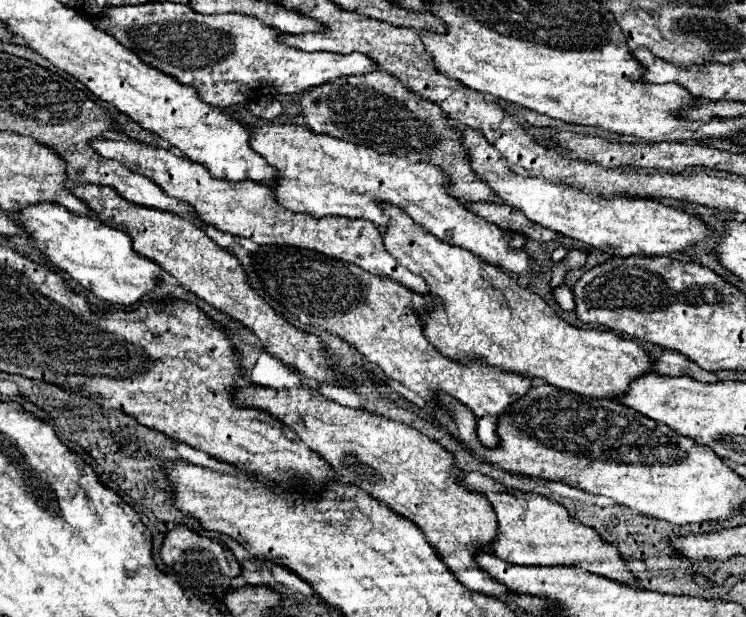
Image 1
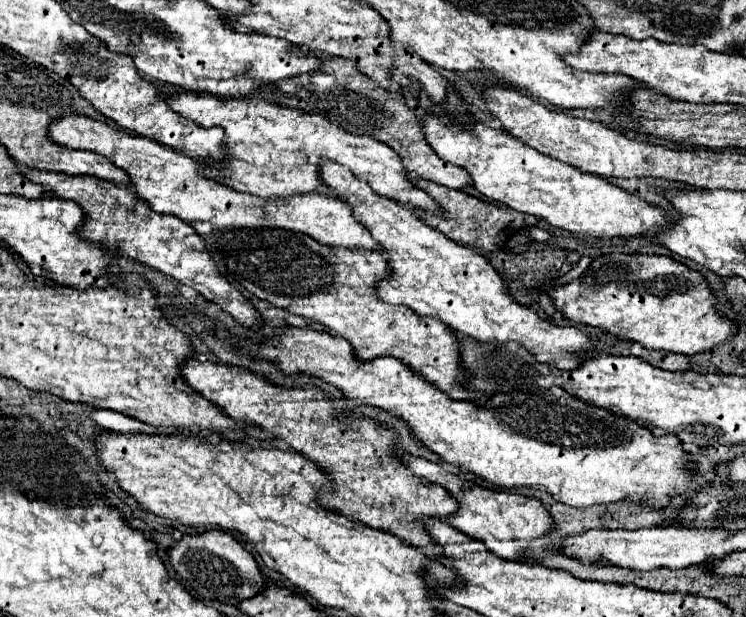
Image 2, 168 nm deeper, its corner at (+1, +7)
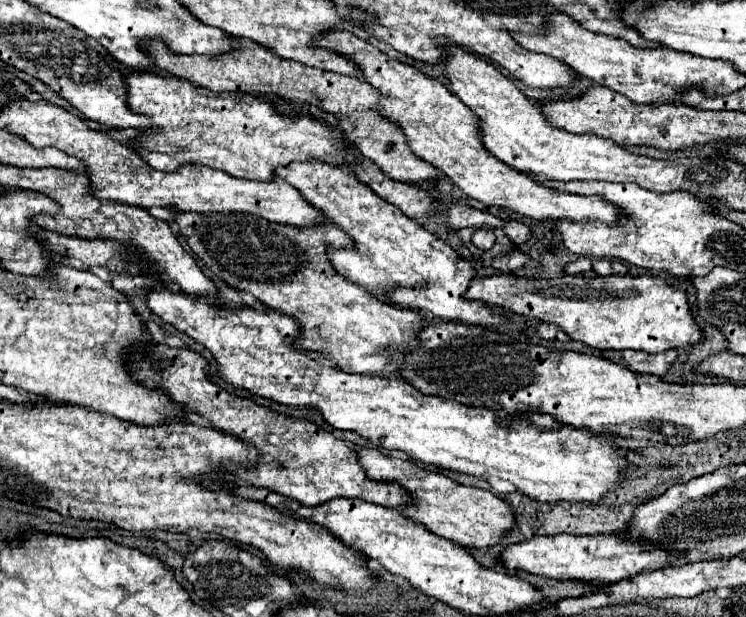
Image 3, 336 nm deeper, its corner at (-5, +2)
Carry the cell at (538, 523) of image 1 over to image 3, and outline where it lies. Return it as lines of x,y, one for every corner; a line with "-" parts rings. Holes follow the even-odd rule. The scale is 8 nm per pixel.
355,446
355,450
359,452
359,462
369,474
369,478
387,480
387,482
395,480
405,490
417,496
419,500
417,506
405,508
403,514
421,522
423,526
427,526
427,530
431,530
437,536
459,542
465,548
473,546
477,550
483,550
483,548
497,546
503,540
503,536
507,536
511,530
517,528
517,518
513,508
501,498
497,498
493,492
461,486
435,470
425,470
411,460
397,460
397,458
385,456
375,448

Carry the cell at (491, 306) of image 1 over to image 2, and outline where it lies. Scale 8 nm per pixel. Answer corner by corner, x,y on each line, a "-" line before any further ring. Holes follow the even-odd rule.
309,157
309,161
319,167
323,185
351,207
355,219
387,253
391,277
381,279
375,287
381,301
389,305
407,305
421,317
439,317
455,333
461,333
461,337
499,343
517,341
539,361
557,365
557,369
575,369
581,363
581,355
591,349
589,337
577,327
551,325
549,321
539,319
531,307
515,303
507,295
505,281
483,255
475,253
475,249
457,245
441,231
427,227
409,207
377,195
343,165
321,157

